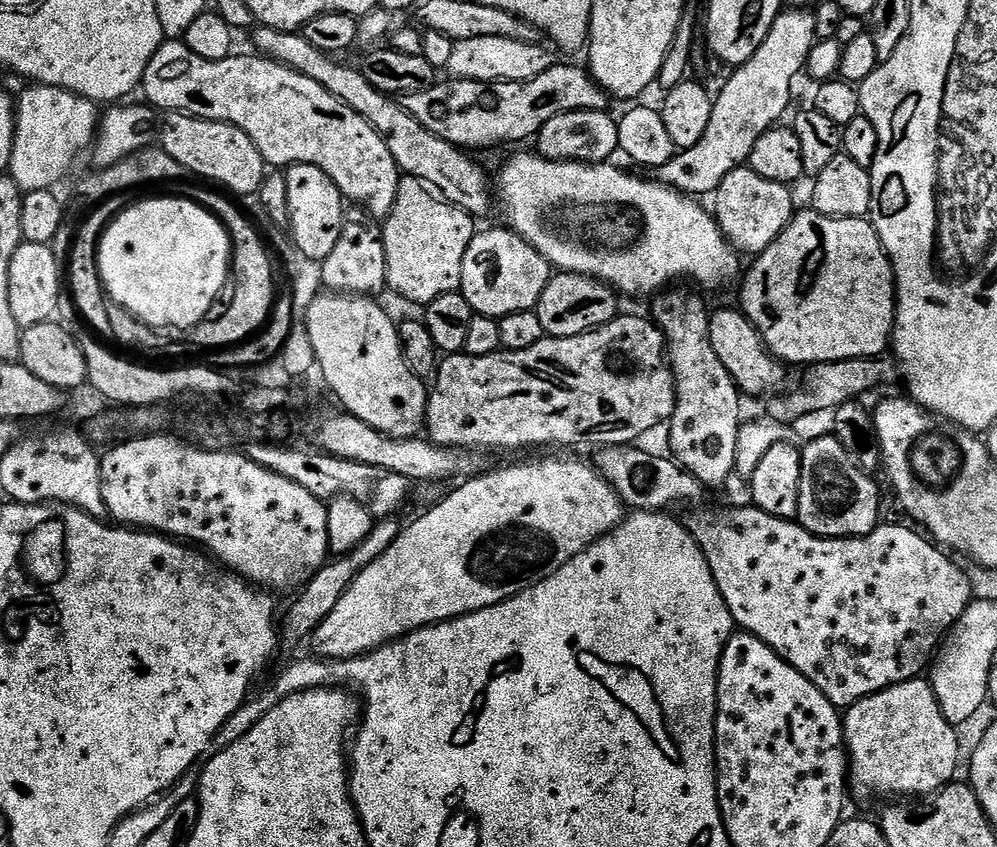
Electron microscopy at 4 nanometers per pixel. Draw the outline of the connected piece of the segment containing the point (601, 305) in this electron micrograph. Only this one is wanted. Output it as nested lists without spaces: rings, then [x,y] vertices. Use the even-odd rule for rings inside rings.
[[[557,271],[546,290],[542,290],[534,310],[538,314],[538,322],[542,322],[542,330],[548,336],[577,336],[593,332],[616,319],[621,311],[616,299],[618,293],[609,284],[603,284],[592,276]]]

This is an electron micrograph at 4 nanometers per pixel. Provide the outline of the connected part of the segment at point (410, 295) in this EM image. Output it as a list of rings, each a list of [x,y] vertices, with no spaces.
[[[404,176],[394,198],[394,206],[383,221],[386,250],[387,287],[404,300],[426,306],[442,294],[460,292],[462,262],[478,231],[469,212],[435,196],[418,178]]]

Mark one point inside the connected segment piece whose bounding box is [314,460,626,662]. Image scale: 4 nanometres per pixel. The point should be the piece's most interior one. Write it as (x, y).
(508, 530)

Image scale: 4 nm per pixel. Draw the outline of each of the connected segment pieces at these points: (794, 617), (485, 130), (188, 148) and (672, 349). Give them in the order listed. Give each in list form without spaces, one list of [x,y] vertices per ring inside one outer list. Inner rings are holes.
[[[747,507],[732,508],[729,512],[696,512],[686,520],[688,533],[694,537],[697,546],[702,550],[710,566],[710,574],[714,574],[714,582],[730,610],[735,627],[766,642],[770,650],[777,652],[790,666],[794,666],[794,670],[798,670],[807,680],[814,682],[814,686],[818,686],[818,690],[822,690],[822,694],[826,694],[826,698],[832,701],[832,705],[838,710],[847,710],[856,701],[872,696],[875,692],[881,692],[884,688],[917,679],[932,664],[945,633],[958,622],[958,618],[974,599],[972,584],[968,581],[967,574],[948,557],[951,555],[947,551],[937,547],[927,535],[919,536],[915,532],[915,527],[912,529],[904,524],[884,522],[865,536],[816,536],[812,532],[807,532],[796,520],[774,518],[761,508]]]
[[[553,63],[550,70],[538,74],[538,78],[529,80],[458,80],[441,79],[430,90],[422,90],[418,94],[403,97],[402,103],[411,116],[418,118],[430,134],[438,134],[446,142],[458,148],[492,148],[495,144],[516,144],[519,140],[539,137],[542,126],[550,122],[550,118],[558,118],[558,114],[570,114],[578,110],[591,112],[608,112],[610,97],[603,86],[592,77],[592,73],[583,67],[575,68],[572,64]]]
[[[170,112],[163,117],[158,140],[166,154],[182,162],[182,166],[186,166],[193,177],[196,175],[204,180],[213,180],[221,184],[216,185],[221,189],[229,188],[224,190],[237,192],[240,196],[255,197],[259,193],[266,175],[266,165],[258,146],[254,146],[254,142],[246,133],[238,130],[238,126],[217,120],[203,120],[187,112]]]
[[[692,286],[669,287],[651,301],[650,316],[664,335],[668,366],[676,379],[676,405],[667,425],[671,455],[705,489],[712,490],[733,479],[736,471],[742,393],[710,346],[710,308],[699,294]]]

